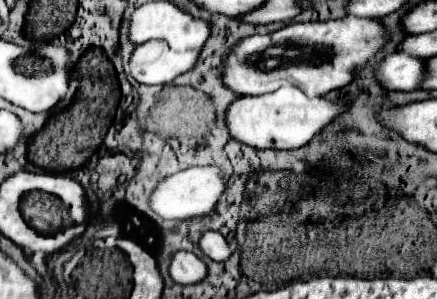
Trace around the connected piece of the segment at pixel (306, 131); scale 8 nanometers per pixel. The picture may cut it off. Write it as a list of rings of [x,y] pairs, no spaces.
[[[283,87],[275,93],[257,97],[239,97],[225,111],[225,125],[231,139],[255,147],[273,151],[293,151],[303,147],[317,135],[331,119],[347,109],[347,103],[331,103],[325,97],[307,97],[295,87]]]

